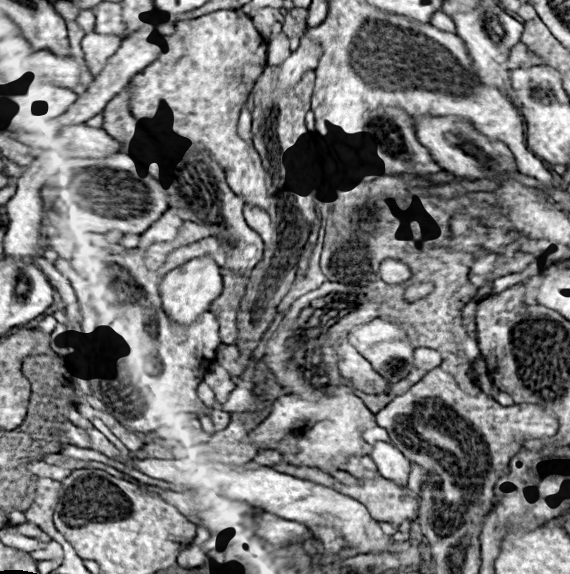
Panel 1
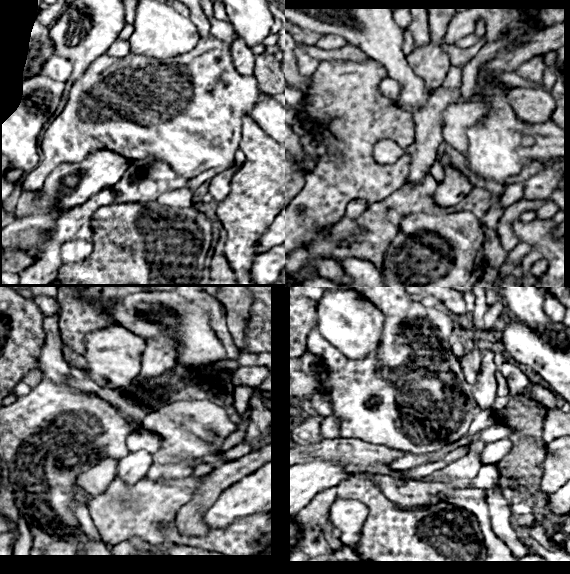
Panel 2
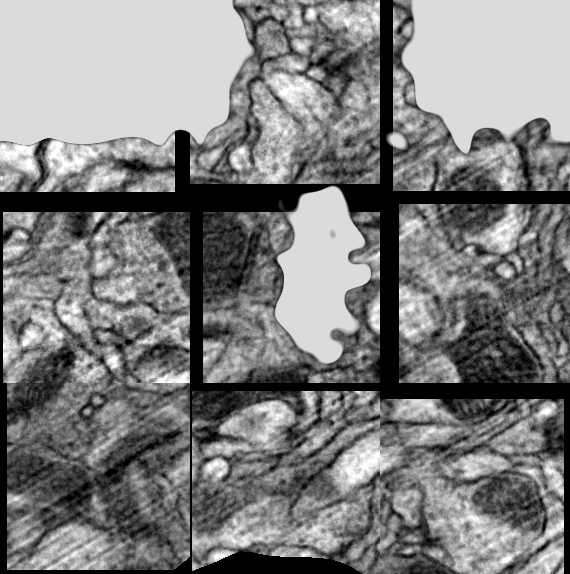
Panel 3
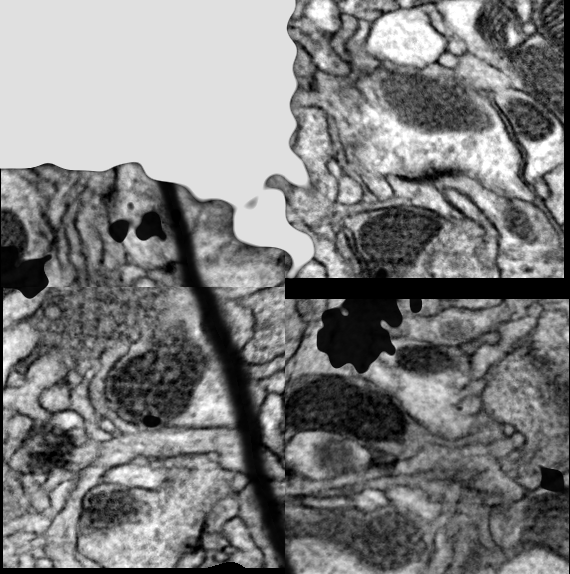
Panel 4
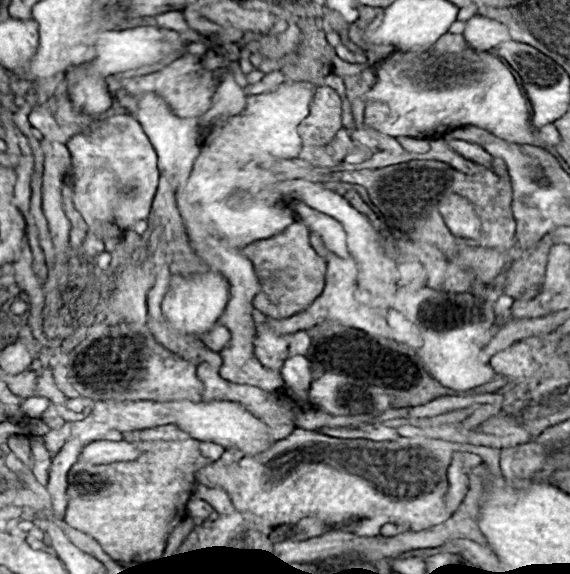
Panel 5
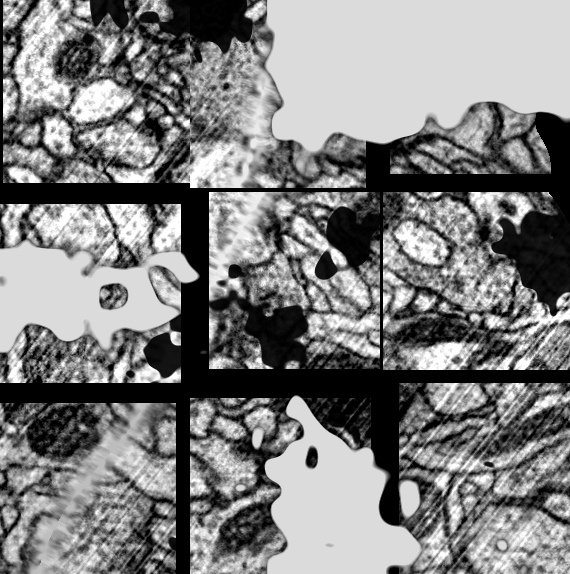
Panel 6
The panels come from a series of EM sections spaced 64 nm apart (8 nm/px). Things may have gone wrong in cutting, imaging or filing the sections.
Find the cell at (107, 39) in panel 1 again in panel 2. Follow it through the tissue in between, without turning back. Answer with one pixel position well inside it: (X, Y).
(428, 122)

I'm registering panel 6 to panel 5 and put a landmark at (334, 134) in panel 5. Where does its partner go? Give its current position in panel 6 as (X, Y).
(273, 154)

